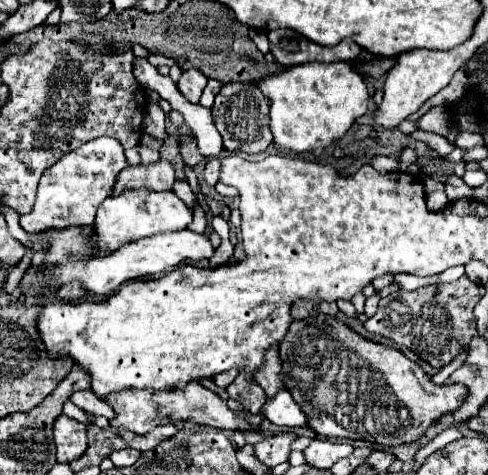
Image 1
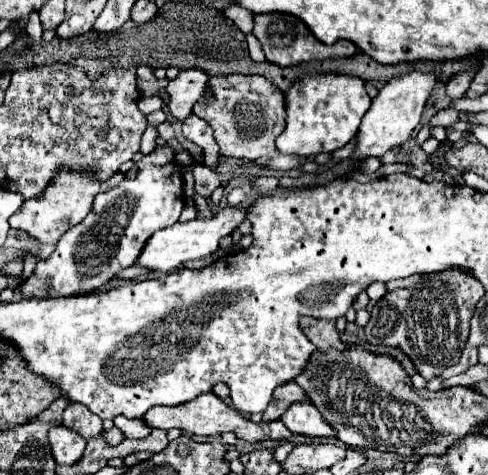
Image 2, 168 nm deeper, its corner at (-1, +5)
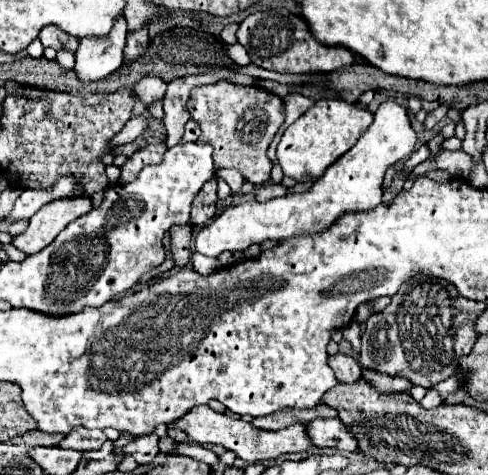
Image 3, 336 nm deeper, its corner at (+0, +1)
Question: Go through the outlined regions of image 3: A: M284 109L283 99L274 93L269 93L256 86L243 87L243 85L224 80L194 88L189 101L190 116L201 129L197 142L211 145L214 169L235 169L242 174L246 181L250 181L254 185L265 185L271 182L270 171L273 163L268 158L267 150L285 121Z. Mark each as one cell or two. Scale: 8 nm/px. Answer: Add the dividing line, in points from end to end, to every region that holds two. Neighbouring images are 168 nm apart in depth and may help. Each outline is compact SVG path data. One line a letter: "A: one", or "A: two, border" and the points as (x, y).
A: one

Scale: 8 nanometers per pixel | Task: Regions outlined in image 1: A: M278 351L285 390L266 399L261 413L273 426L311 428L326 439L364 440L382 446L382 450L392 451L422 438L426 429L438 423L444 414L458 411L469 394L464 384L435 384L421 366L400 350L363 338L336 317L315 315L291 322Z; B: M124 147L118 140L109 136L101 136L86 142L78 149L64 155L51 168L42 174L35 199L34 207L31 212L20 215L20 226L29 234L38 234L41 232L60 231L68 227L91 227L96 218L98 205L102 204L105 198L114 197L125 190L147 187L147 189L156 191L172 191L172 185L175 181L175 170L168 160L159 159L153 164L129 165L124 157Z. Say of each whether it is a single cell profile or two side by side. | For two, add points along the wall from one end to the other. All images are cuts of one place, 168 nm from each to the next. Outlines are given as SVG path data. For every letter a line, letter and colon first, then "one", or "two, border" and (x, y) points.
A: two, border (285, 388), (305, 414), (309, 427)
B: two, border (129, 165), (118, 174), (110, 194), (111, 196)

